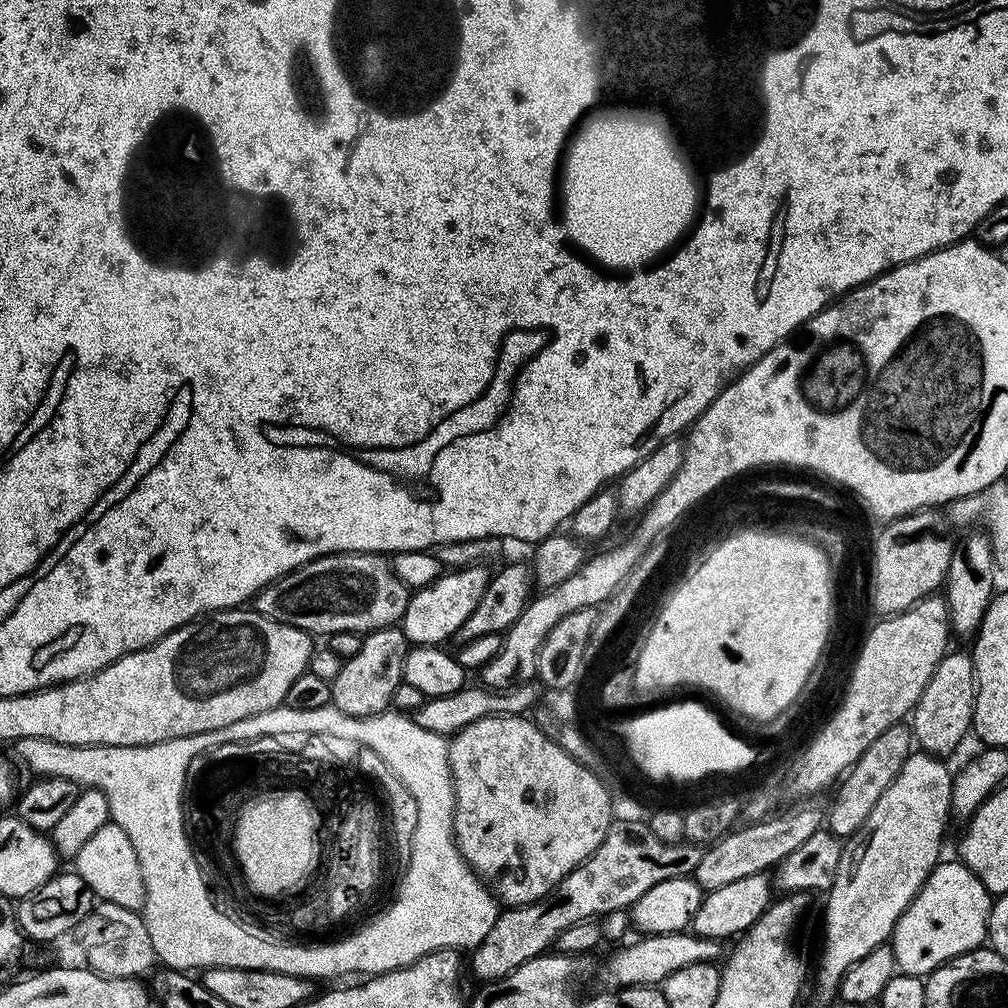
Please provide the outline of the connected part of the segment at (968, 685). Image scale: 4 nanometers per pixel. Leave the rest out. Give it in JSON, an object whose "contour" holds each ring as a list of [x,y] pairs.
{"contour":[[[949,651],[938,662],[922,698],[918,698],[915,708],[910,713],[910,727],[915,743],[933,756],[947,757],[962,736],[972,728],[972,715],[976,705],[976,668],[967,651]]]}

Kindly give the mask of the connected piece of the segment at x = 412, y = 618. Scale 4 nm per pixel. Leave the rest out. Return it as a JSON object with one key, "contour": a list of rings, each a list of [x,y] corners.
{"contour":[[[471,564],[468,568],[457,568],[445,571],[430,586],[415,589],[409,595],[406,614],[402,621],[404,637],[409,645],[427,644],[429,646],[440,646],[444,640],[452,640],[456,631],[470,618],[474,606],[478,606],[478,598],[486,590],[490,579],[484,564]]]}

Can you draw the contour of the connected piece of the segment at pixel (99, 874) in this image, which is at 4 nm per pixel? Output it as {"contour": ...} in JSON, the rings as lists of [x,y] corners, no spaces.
{"contour":[[[109,822],[78,850],[74,857],[74,871],[86,882],[93,897],[100,902],[114,902],[114,906],[126,906],[126,910],[140,912],[144,907],[146,886],[142,882],[142,866],[138,854],[134,854],[126,830],[122,826]]]}

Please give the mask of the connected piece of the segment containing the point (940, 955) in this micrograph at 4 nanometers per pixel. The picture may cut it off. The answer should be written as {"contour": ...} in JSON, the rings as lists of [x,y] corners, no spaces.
{"contour":[[[959,862],[937,864],[910,902],[908,909],[902,914],[902,918],[898,918],[896,928],[892,932],[890,943],[894,950],[897,969],[911,976],[924,978],[947,960],[981,947],[988,940],[988,919],[992,913],[993,903],[993,893],[988,892],[986,886],[982,886],[980,879],[965,864]]]}

